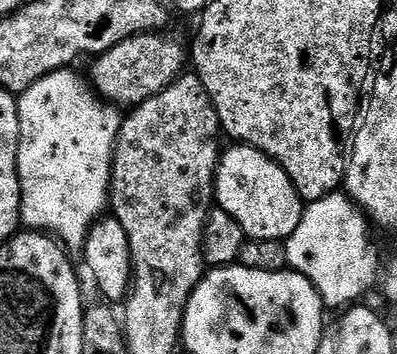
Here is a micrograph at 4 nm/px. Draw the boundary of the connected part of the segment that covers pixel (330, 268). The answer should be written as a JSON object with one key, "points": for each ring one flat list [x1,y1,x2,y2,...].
{"points":[[336,191,319,201,308,202,299,228,285,241,289,267,311,281,326,308,346,308,374,285,379,255,371,243,368,226,365,213,348,194]]}

